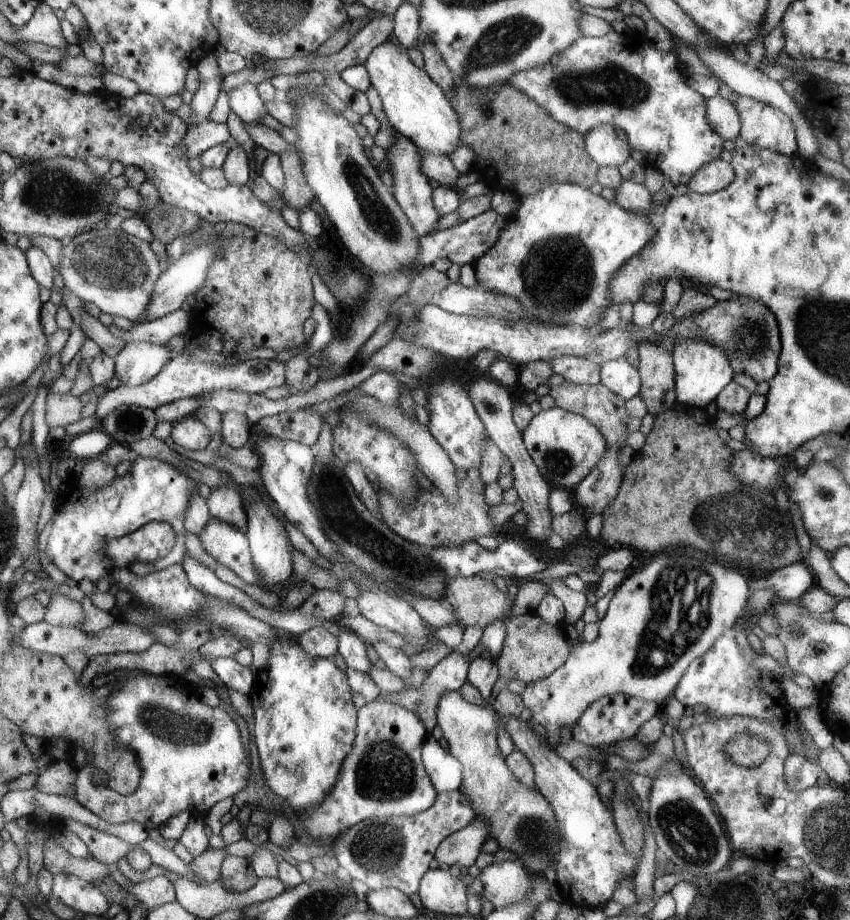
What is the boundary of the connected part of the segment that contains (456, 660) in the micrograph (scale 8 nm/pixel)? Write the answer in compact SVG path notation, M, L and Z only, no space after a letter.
M453 650L446 658L440 660L438 664L435 664L426 675L426 678L422 681L419 687L408 686L406 690L402 693L387 693L381 694L377 697L381 701L386 702L407 708L417 714L420 717L420 720L424 723L428 734L431 734L432 729L437 724L437 706L439 700L442 698L442 695L446 693L457 691L459 688L467 681L467 672L469 669L469 659L470 652L463 652L459 650Z

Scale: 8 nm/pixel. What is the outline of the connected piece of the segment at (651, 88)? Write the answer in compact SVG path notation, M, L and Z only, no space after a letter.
M612 30L606 33L603 37L580 37L574 44L570 45L570 48L563 50L560 54L554 55L547 65L543 67L536 67L522 71L521 73L515 73L510 79L508 84L516 87L519 91L528 95L534 102L537 102L542 108L545 108L553 117L556 122L562 123L564 126L570 127L572 130L577 130L583 136L592 130L595 126L601 124L612 125L616 129L622 129L626 134L626 141L630 148L644 152L648 154L646 158L646 166L651 166L656 170L662 172L668 179L671 180L675 186L679 184L688 184L690 179L694 176L697 170L701 169L702 165L712 162L713 160L720 159L720 153L724 151L722 144L724 139L719 137L714 129L710 126L707 119L706 101L701 94L698 94L695 90L692 90L686 84L686 77L683 78L682 74L678 72L678 56L676 51L670 51L662 53L651 45L643 34L619 34Z

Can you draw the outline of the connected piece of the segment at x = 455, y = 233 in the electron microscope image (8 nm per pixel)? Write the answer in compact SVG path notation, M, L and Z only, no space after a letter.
M494 209L487 210L478 216L469 218L459 225L438 230L421 238L421 252L419 253L419 264L432 266L438 258L448 258L452 263L460 266L474 263L498 240L500 233L506 228L507 218L504 218Z

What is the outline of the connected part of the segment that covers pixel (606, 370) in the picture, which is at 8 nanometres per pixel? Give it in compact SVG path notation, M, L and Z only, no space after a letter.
M626 357L603 362L600 365L601 383L614 394L631 399L639 394L641 376L637 368L630 365Z

